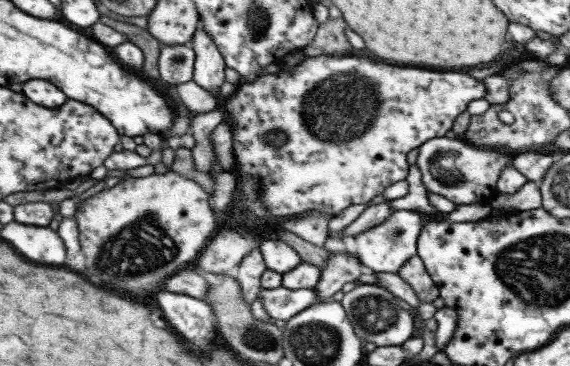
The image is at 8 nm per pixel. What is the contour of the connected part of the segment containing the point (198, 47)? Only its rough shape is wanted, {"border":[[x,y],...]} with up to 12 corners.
{"border":[[200,24],[188,44],[195,56],[192,82],[211,94],[217,108],[218,87],[226,66]]}

